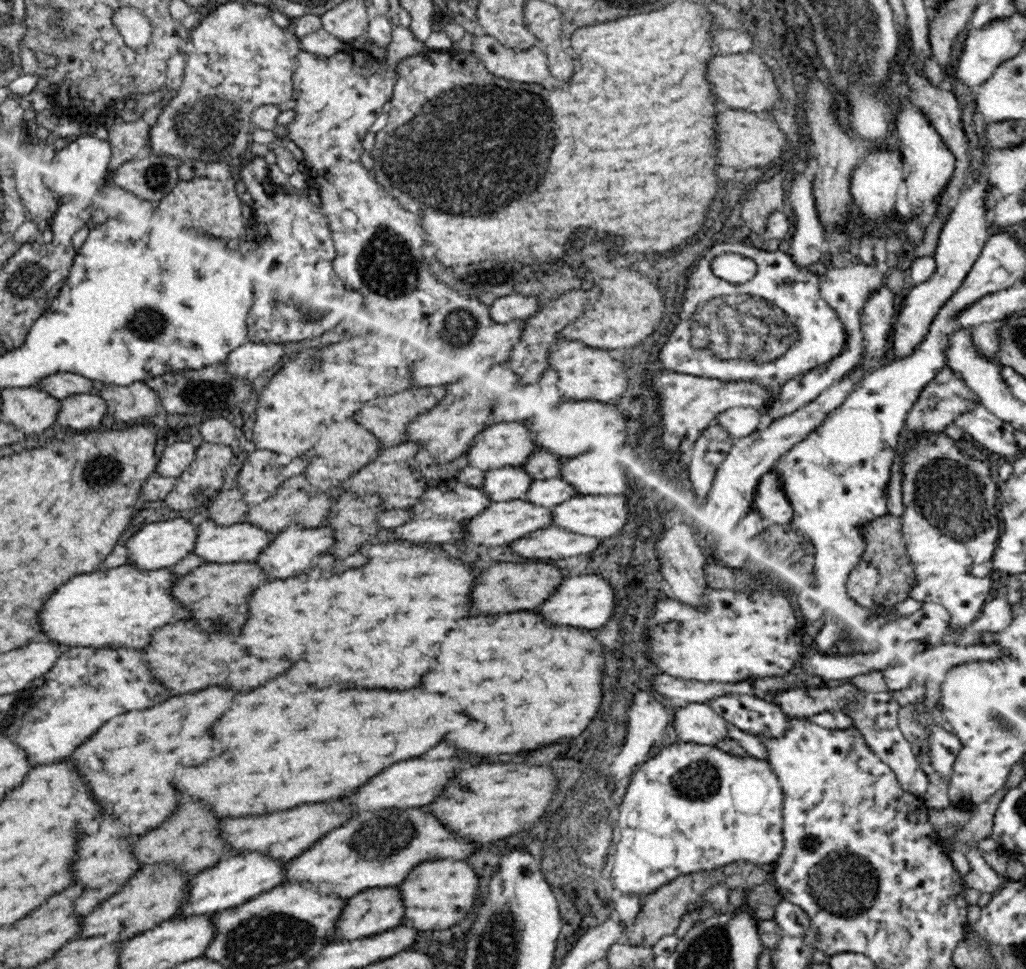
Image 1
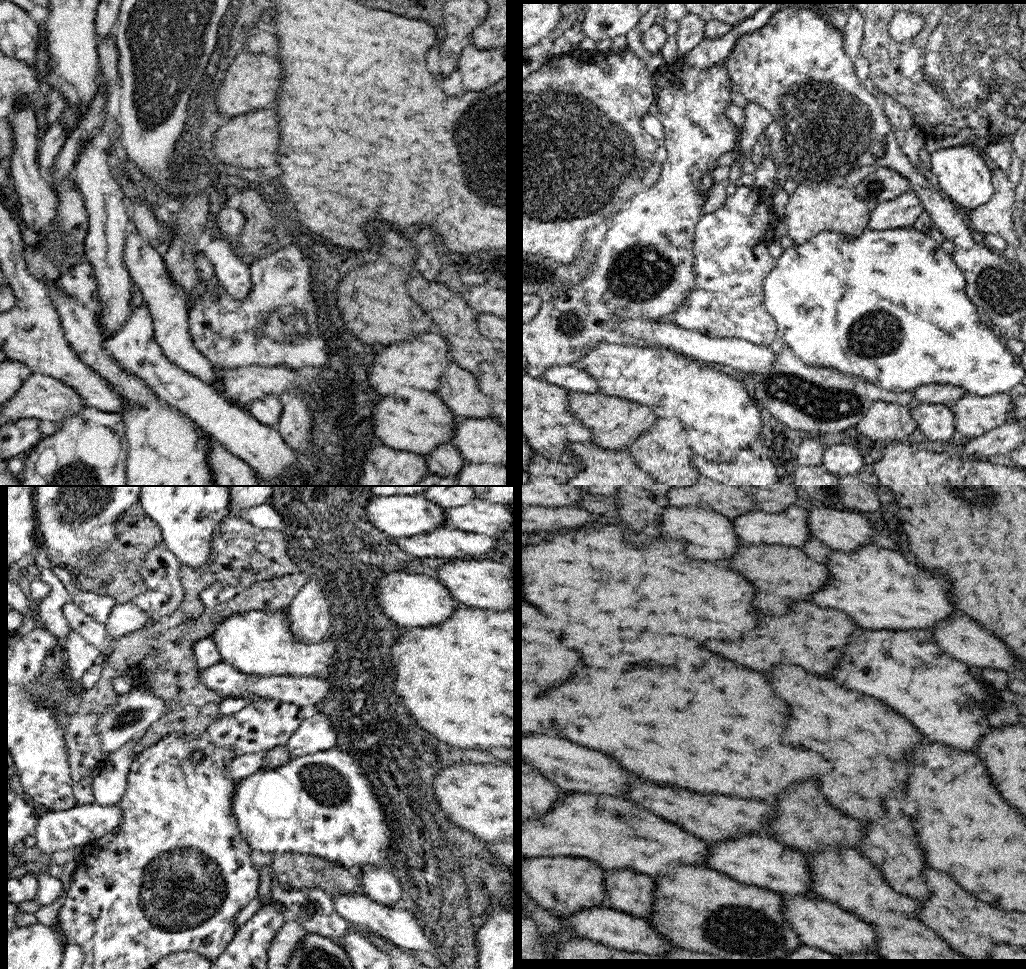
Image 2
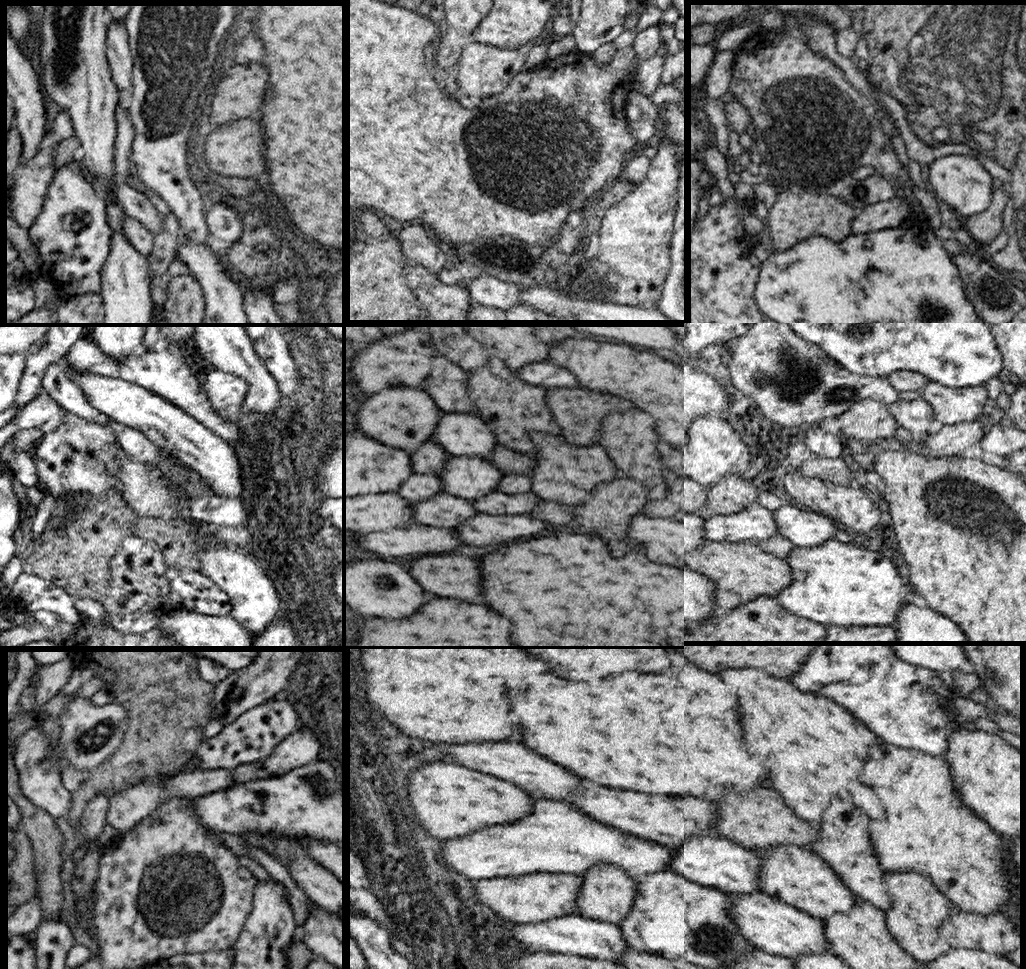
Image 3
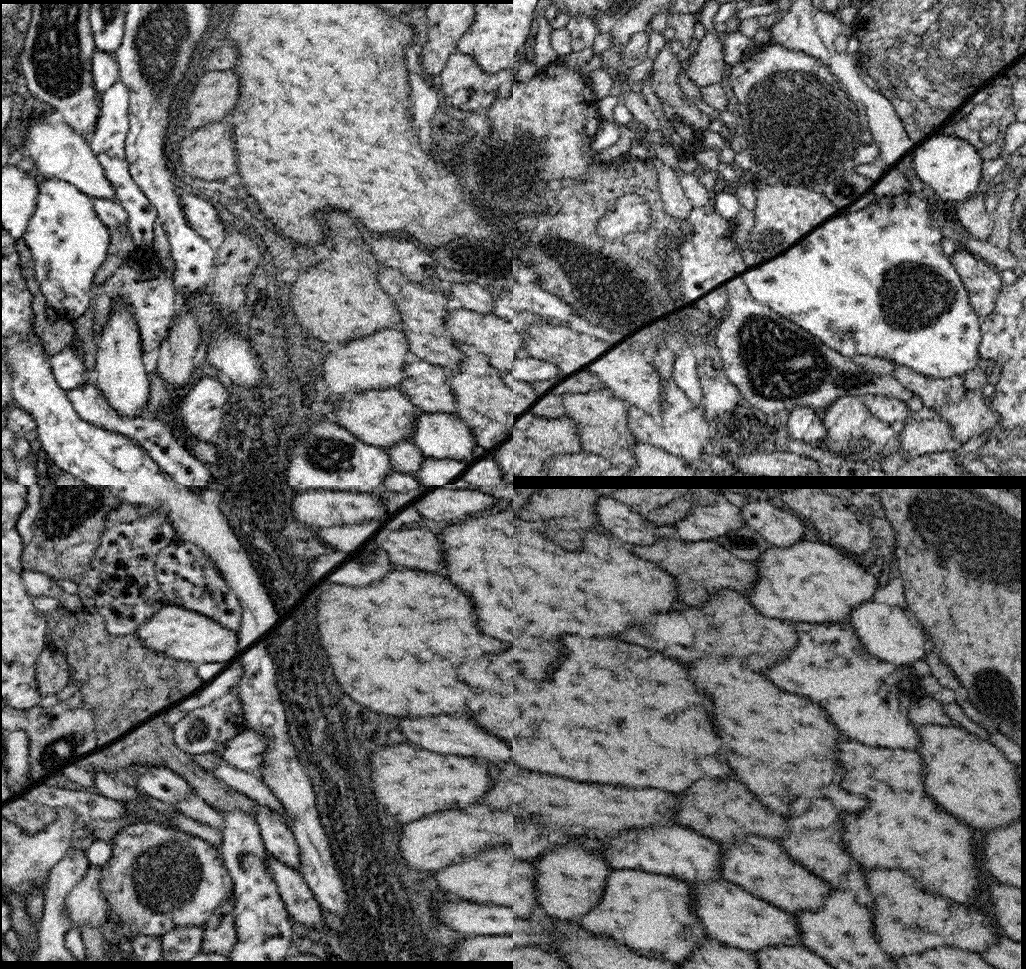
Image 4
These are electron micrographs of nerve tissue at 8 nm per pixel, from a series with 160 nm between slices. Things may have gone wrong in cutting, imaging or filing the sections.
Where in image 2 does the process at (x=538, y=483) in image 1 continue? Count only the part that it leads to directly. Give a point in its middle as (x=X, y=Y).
(x=448, y=493)

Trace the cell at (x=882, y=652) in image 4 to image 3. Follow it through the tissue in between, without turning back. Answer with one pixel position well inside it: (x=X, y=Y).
(x=924, y=633)

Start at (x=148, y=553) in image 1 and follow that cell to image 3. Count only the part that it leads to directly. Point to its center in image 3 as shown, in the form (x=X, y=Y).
(x=807, y=530)

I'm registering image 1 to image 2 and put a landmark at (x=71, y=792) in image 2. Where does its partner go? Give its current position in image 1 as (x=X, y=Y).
(x=956, y=787)

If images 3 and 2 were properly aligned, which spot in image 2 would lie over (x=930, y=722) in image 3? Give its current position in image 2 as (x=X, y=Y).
(x=944, y=711)

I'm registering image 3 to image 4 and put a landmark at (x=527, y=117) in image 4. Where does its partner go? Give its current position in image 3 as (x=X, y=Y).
(x=532, y=119)

